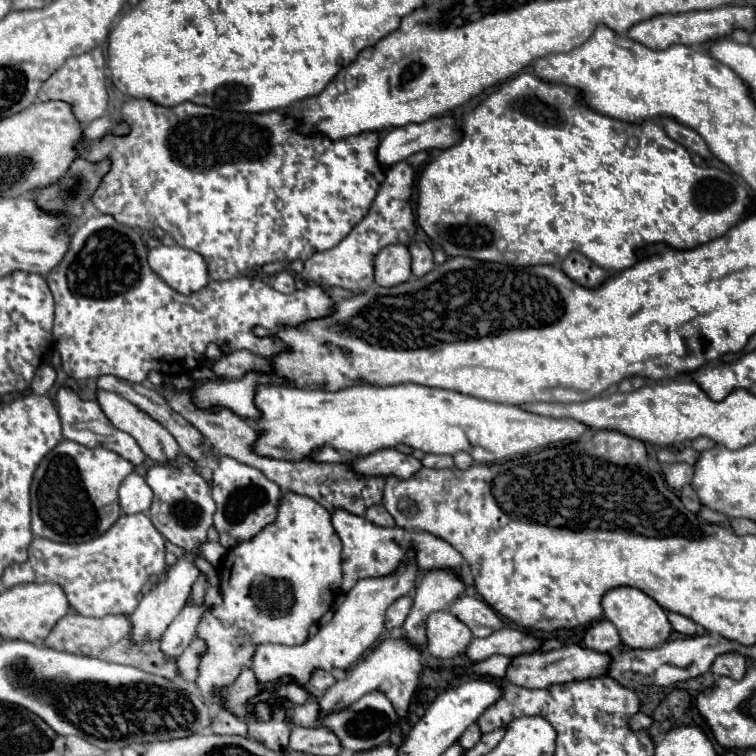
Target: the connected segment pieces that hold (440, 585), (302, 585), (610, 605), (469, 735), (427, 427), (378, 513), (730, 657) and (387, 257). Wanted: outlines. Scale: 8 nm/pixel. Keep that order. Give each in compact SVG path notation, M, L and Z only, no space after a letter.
M430 569L422 573L416 587L412 611L404 623L404 635L412 637L416 645L426 643L426 617L432 611L442 611L452 605L452 599L466 589L466 583L452 569Z
M286 493L280 501L276 521L266 525L260 533L256 533L256 537L238 543L226 553L218 569L224 603L220 607L212 607L198 625L198 637L202 637L208 645L208 651L200 657L200 675L196 679L196 685L200 685L200 691L204 693L204 701L220 705L220 697L212 697L212 689L216 685L230 685L244 665L250 667L256 645L302 645L306 641L310 625L330 609L342 583L340 551L342 543L330 523L330 513L310 497Z
M614 587L602 597L604 617L612 621L622 637L622 643L632 649L654 649L664 643L672 633L672 625L664 613L664 609L646 593L636 587Z
M470 725L470 727L464 731L464 735L460 737L460 745L462 745L464 749L472 749L478 741L480 741L480 729L478 729L478 725Z
M264 383L256 387L254 405L260 411L254 453L284 461L312 459L316 463L344 463L346 453L350 457L364 457L380 449L408 445L438 455L466 451L478 463L498 463L556 441L576 441L586 431L576 421L540 417L516 405L490 403L456 391L414 383L390 387L364 383L338 391Z
M372 505L372 509L366 511L366 519L374 525L380 525L380 527L392 527L394 525L392 515L382 505Z
M724 653L724 655L716 657L710 671L714 675L726 675L732 679L740 679L746 673L746 657L740 653Z
M388 245L374 259L374 281L380 287L396 287L410 279L410 253L406 245Z

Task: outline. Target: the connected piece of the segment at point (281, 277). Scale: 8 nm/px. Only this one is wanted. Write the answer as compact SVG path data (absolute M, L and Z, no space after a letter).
M280 271L280 273L276 275L274 289L280 291L280 293L294 293L294 291L296 291L296 287L294 287L294 273L290 273L290 271Z

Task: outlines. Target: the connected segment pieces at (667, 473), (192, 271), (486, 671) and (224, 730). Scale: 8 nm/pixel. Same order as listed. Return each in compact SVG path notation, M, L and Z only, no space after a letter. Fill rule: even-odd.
M662 463L662 473L666 479L666 485L670 489L682 489L692 481L694 467L688 463Z
M158 245L150 249L148 263L158 277L182 295L196 293L208 283L208 267L204 259L196 251L180 245Z
M500 655L500 657L490 657L488 661L480 661L472 665L472 671L482 677L504 677L506 667L512 663L512 657Z
M222 709L214 719L212 719L212 731L220 733L220 735L240 735L240 737L248 737L248 727L244 721L232 717L232 713L228 713L226 709Z

